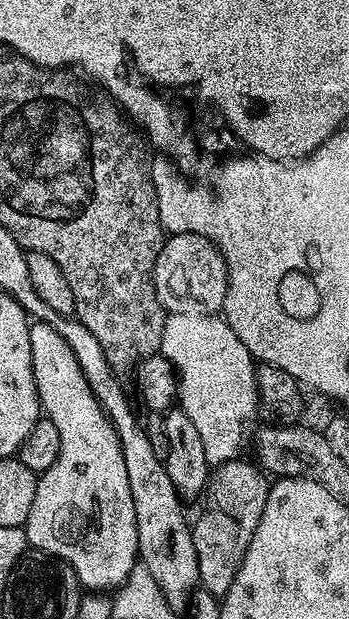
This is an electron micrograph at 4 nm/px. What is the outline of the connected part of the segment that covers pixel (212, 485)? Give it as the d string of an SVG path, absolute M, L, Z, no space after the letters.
M234 460L224 462L209 475L209 484L204 491L206 510L192 523L195 540L195 556L199 556L200 589L218 596L224 596L231 588L239 568L243 564L243 556L247 556L247 548L251 544L251 536L255 536L255 528L259 528L259 520L263 516L263 508L269 504L270 479L260 465L252 461Z

